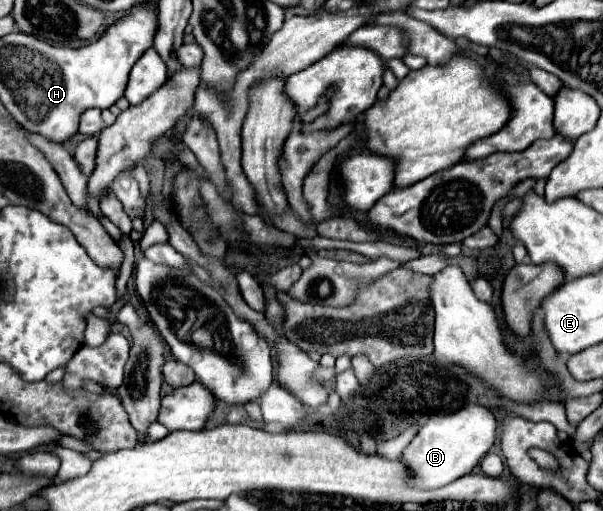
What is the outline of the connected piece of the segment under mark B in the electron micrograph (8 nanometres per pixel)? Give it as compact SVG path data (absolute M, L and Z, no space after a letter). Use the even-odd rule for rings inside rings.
M465 404L457 412L437 412L417 432L413 442L401 454L401 460L413 472L415 488L441 488L465 474L469 474L495 442L497 418L481 404Z

